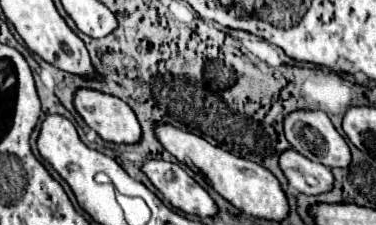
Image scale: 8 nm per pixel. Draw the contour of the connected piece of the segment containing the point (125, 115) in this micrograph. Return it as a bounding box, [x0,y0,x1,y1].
[73,87,141,143]

